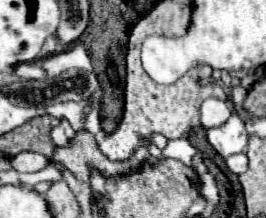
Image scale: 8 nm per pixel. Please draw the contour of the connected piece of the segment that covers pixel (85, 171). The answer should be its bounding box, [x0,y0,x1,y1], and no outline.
[53,130,155,182]

